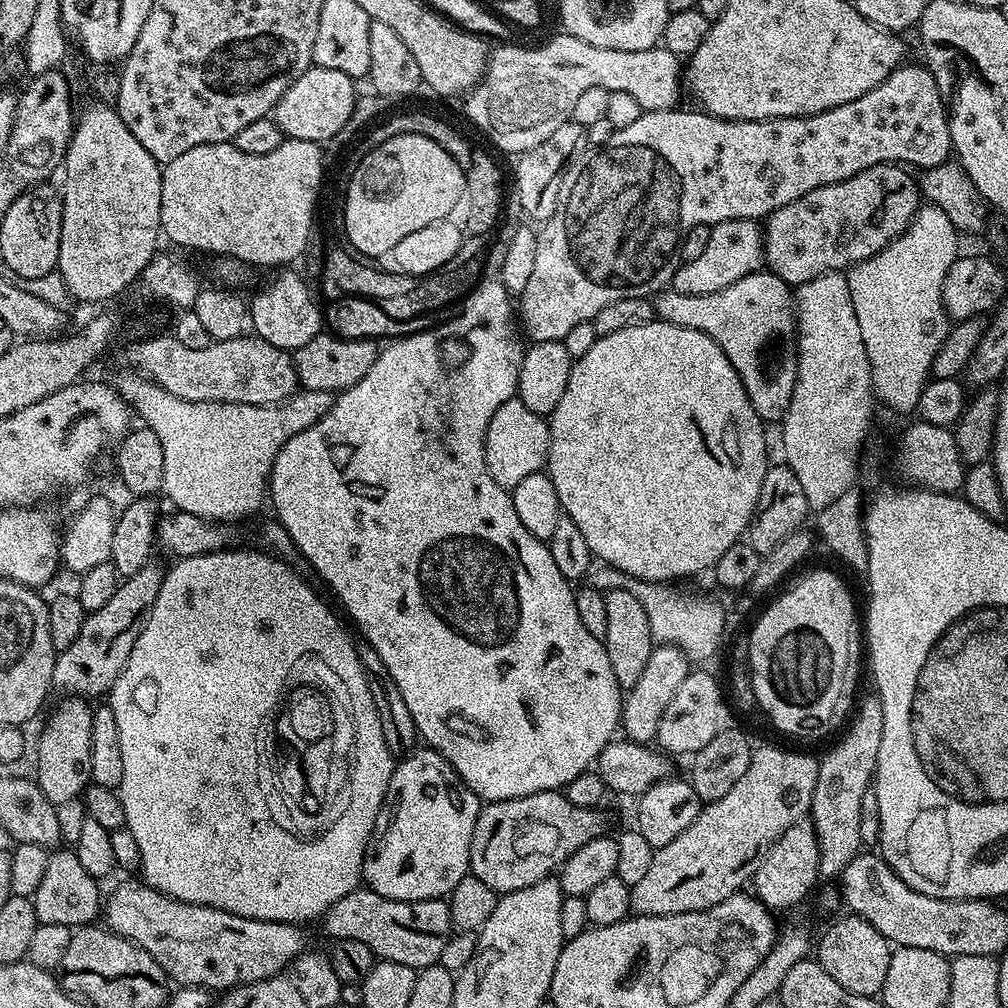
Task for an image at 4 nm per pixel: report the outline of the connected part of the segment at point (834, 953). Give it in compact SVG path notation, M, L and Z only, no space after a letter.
M844 914L841 920L836 920L824 933L819 933L818 943L814 952L821 966L850 994L862 994L863 996L876 996L882 990L886 982L886 970L890 970L890 958L894 951L893 945L888 943L870 922L866 922L860 916Z

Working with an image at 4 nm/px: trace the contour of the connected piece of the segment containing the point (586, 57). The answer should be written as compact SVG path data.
M559 34L549 44L541 48L519 48L516 44L504 44L501 48L493 47L488 58L488 67L480 83L467 93L464 112L501 148L504 152L519 154L546 142L558 126L572 119L574 105L586 90L594 86L605 88L607 92L631 94L646 112L657 112L677 107L682 92L682 60L670 54L663 46L650 50L606 50L602 46L590 46L576 36Z

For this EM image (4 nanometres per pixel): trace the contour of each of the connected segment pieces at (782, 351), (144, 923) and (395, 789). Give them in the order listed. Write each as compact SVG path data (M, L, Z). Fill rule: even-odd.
M757 270L746 278L738 278L734 286L714 294L678 294L664 290L655 297L654 307L659 319L706 334L730 358L730 366L738 374L754 410L765 422L783 421L796 385L796 314L793 289L782 278L767 270Z
M120 884L112 893L107 893L106 903L102 908L103 919L110 932L117 932L119 936L125 936L132 940L168 976L169 981L185 988L207 988L209 990L227 990L236 988L239 984L250 982L262 982L284 969L295 956L305 951L303 927L294 924L279 924L269 920L255 920L254 918L242 918L238 914L230 914L226 910L218 910L201 904L187 904L181 900L175 900L165 892L154 890L148 884Z
M427 746L417 747L415 750L409 751L401 760L404 761L401 764L399 761L393 767L392 776L387 781L388 789L384 795L384 801L382 802L380 813L376 819L376 825L372 831L372 839L369 840L368 848L364 851L364 875L362 880L372 891L382 894L391 900L438 900L452 893L454 886L458 886L458 882L462 882L462 878L469 875L470 846L474 838L474 826L478 822L478 814L482 807L482 801L479 796L476 796L464 785L460 780L460 775L450 766L450 762L446 762L446 758L442 758L442 754L436 752L433 748Z

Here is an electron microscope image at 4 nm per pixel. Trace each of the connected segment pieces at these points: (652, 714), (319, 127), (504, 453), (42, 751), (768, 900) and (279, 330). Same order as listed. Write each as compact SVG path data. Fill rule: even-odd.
M661 644L653 647L646 667L634 682L632 688L627 689L620 709L620 728L627 739L635 744L651 745L658 734L658 722L662 722L662 714L666 714L666 706L670 706L670 698L678 691L678 686L686 682L690 671L690 661L684 652L672 644Z
M308 68L291 86L284 91L282 98L274 109L277 126L283 130L285 137L294 140L331 141L342 126L354 114L354 106L358 99L357 81L353 77L342 74L342 70L333 68Z
M518 398L502 402L494 418L490 418L484 439L490 478L494 478L498 486L511 490L518 486L518 482L522 482L522 478L530 478L530 474L545 471L551 441L552 435L548 433L548 420L545 417L534 414L534 410L529 410Z
M68 696L56 709L52 712L52 717L44 724L44 729L40 732L40 741L35 741L34 752L36 748L36 773L34 773L34 779L36 784L42 790L42 794L46 794L46 798L50 798L50 802L54 805L61 804L62 802L70 802L71 800L77 799L83 793L84 789L88 787L92 775L90 774L90 726L92 725L92 708L90 707L89 701L87 699L81 698L79 696Z
M811 819L799 820L790 830L786 830L770 846L762 866L758 866L756 875L750 884L754 889L756 899L760 900L770 910L776 908L792 908L799 900L808 896L808 891L815 886L820 876L820 854L818 848L818 834Z
M280 270L269 284L264 284L250 298L250 328L261 340L285 350L306 346L322 331L322 308L316 305L308 284L296 272Z

